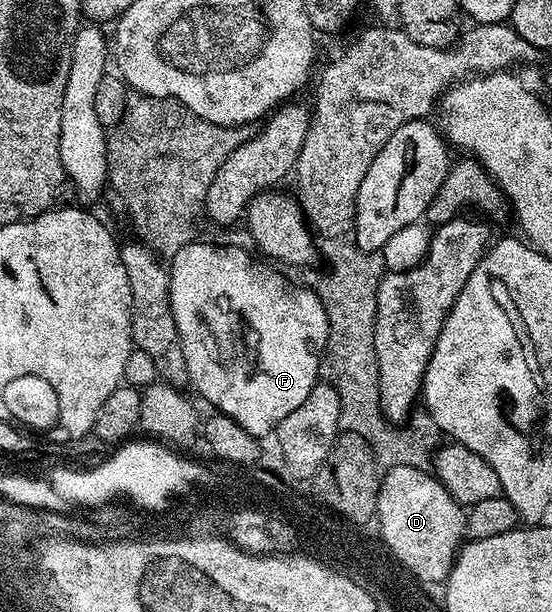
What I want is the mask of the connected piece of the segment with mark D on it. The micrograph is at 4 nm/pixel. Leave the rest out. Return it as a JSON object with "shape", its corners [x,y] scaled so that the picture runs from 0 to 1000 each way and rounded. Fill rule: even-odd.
{"shape":[[[714,761],[694,773],[681,835],[688,848],[696,850],[696,869],[703,877],[703,887],[725,904],[725,913],[757,936],[766,946],[763,956],[803,956],[812,946],[812,936],[837,894],[837,884],[844,876],[844,837],[842,832],[806,801],[797,786],[781,770],[750,761]]]}

